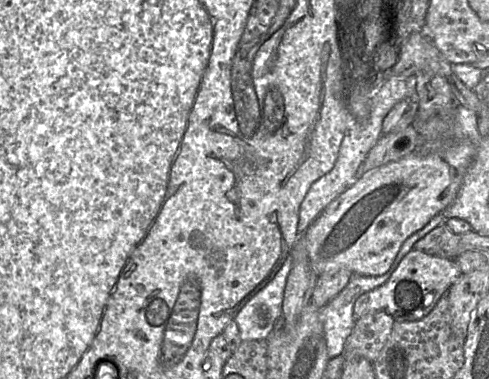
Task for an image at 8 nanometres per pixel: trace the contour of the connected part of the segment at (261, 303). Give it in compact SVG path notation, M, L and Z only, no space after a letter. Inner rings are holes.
M289 254L274 278L237 313L234 321L241 341L265 340L273 330L283 328L283 298L291 267L292 255Z

